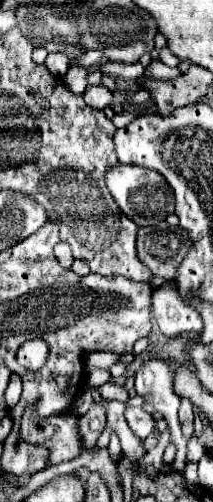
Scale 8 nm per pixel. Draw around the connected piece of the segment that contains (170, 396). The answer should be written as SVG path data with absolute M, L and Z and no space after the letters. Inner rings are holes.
M150 359L136 371L134 389L142 399L152 401L156 411L160 411L168 419L170 439L178 449L174 459L174 469L184 471L188 441L182 439L182 433L180 433L180 423L178 423L180 397L172 389L172 379L174 379L174 373L162 359Z

